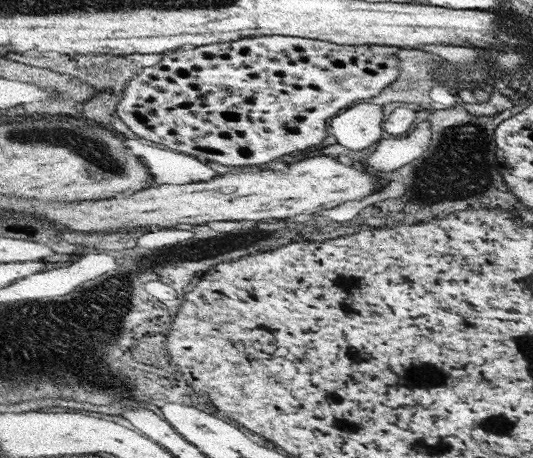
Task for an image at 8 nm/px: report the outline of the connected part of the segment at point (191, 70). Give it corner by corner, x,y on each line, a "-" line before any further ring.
270,35
261,37
241,38
237,41
209,44
206,46
189,47
168,52
157,64
143,68
137,74
138,78
126,85
124,98
119,104
119,113
128,126
140,137
146,140
164,144
168,149
183,152
200,158
202,162
211,164
218,162
226,166
258,166
272,162
284,154
314,148
326,138
328,118
344,112
350,106
378,96
382,89
395,82
400,74
400,60
395,56
374,54
368,45
340,45
340,43
319,41
316,39
291,37
288,35

